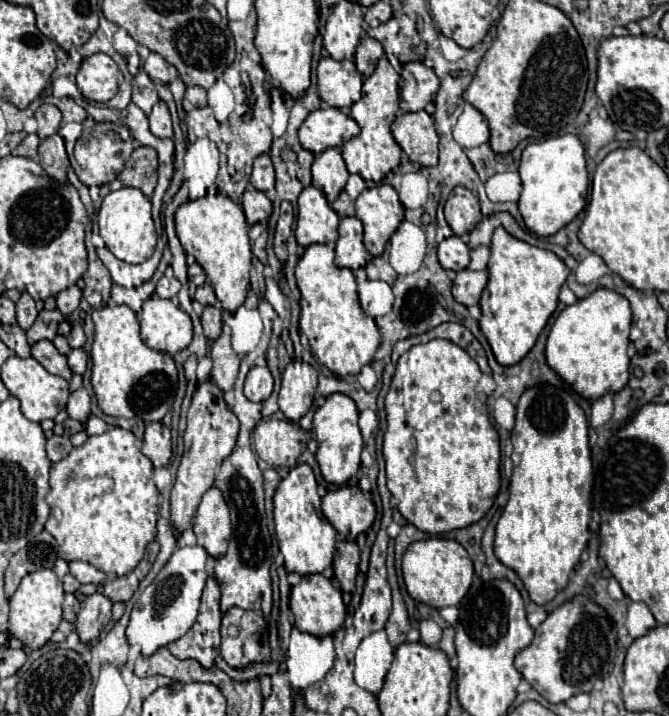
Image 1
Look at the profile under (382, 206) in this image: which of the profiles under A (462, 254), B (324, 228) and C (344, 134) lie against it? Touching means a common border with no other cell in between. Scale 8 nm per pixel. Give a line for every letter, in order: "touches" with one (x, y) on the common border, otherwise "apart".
A: apart
B: apart
C: apart

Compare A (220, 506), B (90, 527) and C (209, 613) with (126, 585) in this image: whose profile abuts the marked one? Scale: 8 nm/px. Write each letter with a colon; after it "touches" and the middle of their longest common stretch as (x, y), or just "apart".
A: apart
B: touches (130, 571)
C: apart

